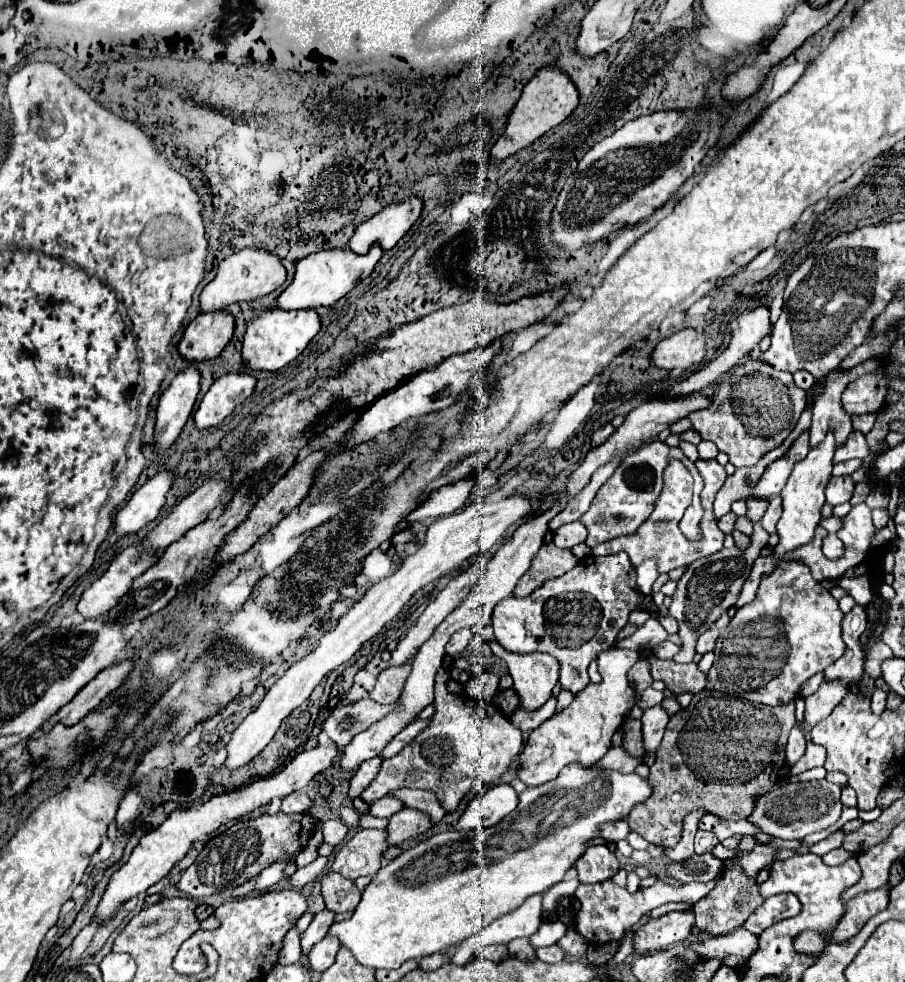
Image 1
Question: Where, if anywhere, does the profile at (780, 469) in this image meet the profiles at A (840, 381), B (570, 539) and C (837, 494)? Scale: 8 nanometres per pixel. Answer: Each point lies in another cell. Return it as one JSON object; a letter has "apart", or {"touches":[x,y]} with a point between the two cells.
{"A":{"touches":[809,439]},"B":"apart","C":"apart"}

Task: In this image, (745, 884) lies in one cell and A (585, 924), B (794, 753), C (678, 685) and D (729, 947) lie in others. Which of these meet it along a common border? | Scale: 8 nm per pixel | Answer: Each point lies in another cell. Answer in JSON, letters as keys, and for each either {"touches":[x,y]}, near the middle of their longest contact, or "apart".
{"A":{"touches":[707,894]},"B":"apart","C":"apart","D":{"touches":[721,934]}}

